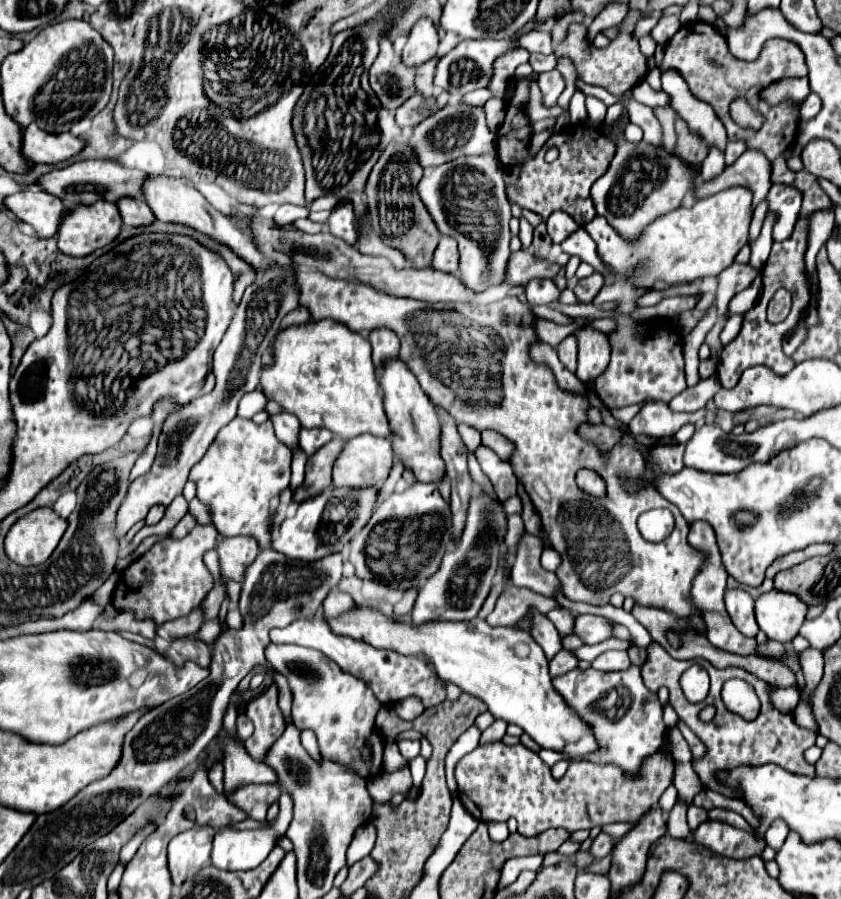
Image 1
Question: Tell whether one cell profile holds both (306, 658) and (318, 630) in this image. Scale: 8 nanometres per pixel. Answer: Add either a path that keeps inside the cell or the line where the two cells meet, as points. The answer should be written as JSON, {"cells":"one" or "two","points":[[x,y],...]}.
{"cells":"two","points":[[270,642],[276,644],[295,644],[321,651],[321,653],[324,653],[329,659],[337,663],[343,671],[354,675],[357,679]]}

